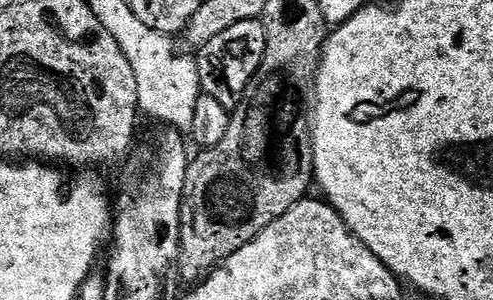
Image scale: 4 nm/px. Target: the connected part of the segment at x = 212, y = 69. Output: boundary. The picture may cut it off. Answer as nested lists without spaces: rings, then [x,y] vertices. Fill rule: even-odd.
[[[246,19],[225,29],[197,51],[196,61],[202,93],[212,96],[224,109],[233,112],[240,104],[242,94],[248,88],[252,76],[260,68],[260,60],[266,54],[266,37],[259,19]]]

